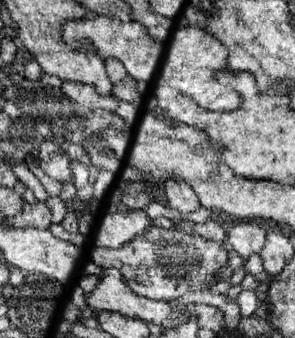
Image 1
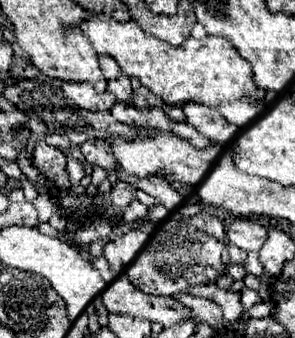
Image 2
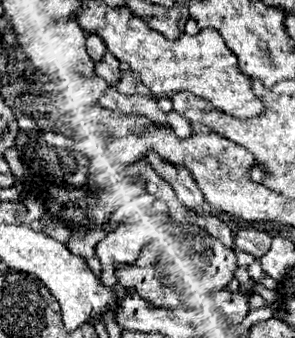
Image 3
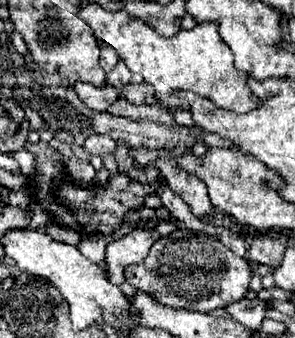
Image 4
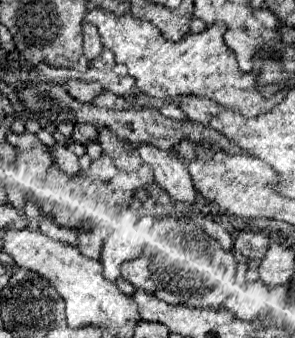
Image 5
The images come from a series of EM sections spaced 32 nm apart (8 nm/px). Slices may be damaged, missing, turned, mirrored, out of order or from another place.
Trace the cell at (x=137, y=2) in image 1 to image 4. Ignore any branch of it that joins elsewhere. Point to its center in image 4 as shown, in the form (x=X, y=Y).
(x=166, y=20)

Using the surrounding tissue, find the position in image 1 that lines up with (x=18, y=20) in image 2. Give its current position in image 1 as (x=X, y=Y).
(x=21, y=20)

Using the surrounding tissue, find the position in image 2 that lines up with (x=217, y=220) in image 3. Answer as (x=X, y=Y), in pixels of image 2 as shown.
(x=208, y=214)

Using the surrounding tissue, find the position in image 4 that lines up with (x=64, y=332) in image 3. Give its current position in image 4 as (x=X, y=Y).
(x=72, y=330)

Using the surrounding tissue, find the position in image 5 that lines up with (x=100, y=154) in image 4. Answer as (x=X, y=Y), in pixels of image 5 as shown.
(x=85, y=146)

